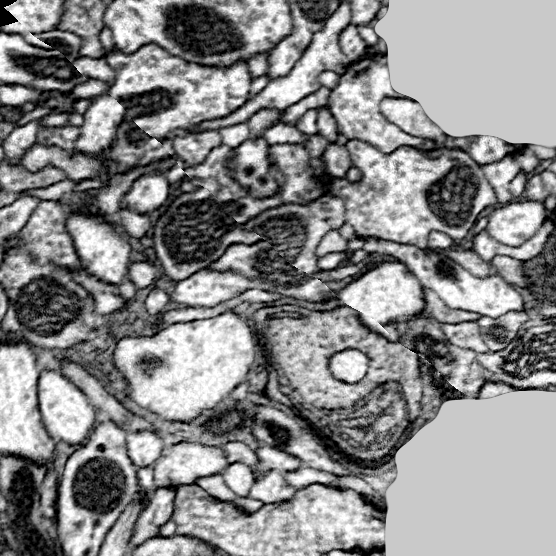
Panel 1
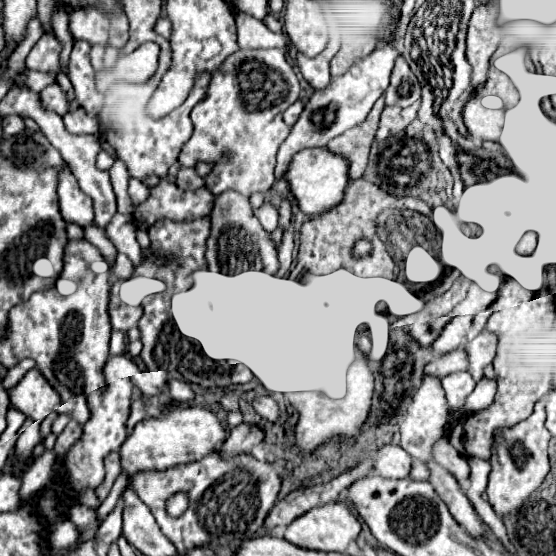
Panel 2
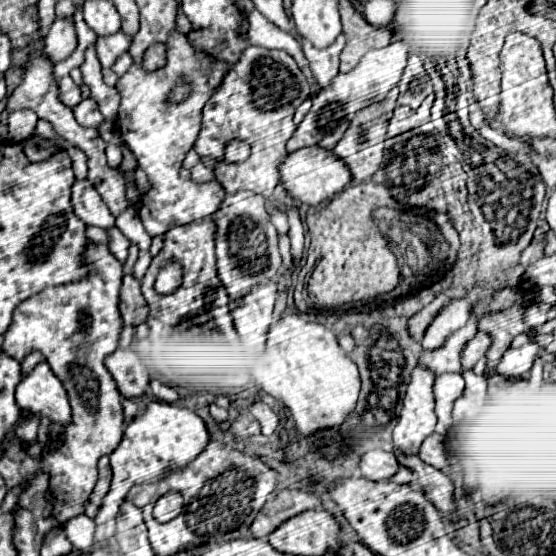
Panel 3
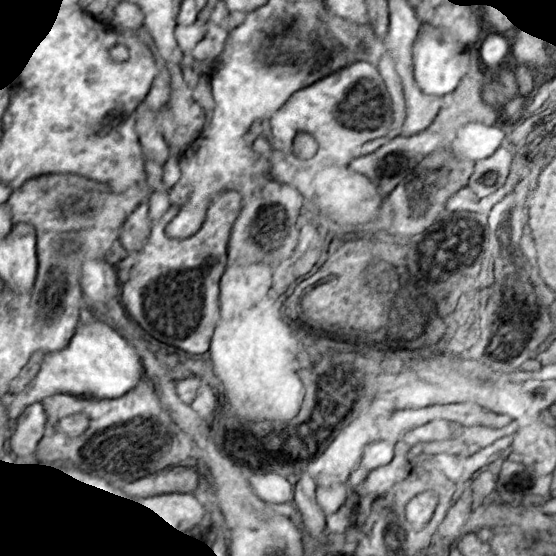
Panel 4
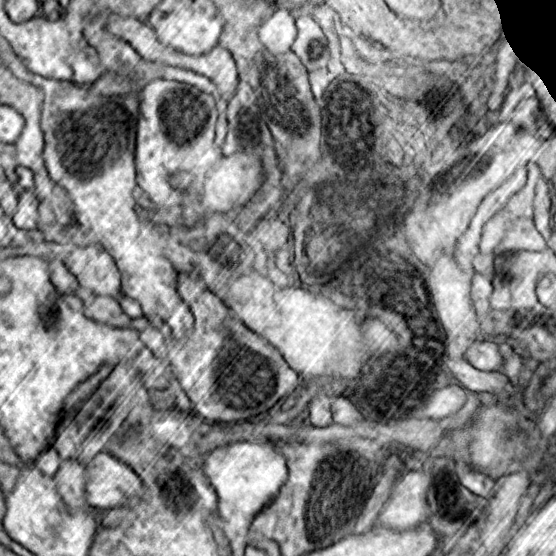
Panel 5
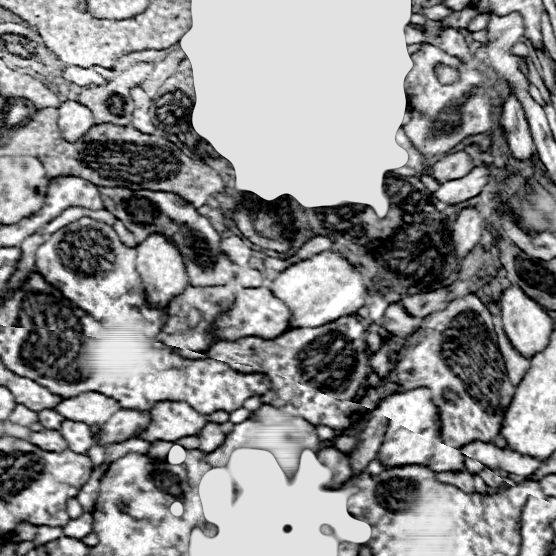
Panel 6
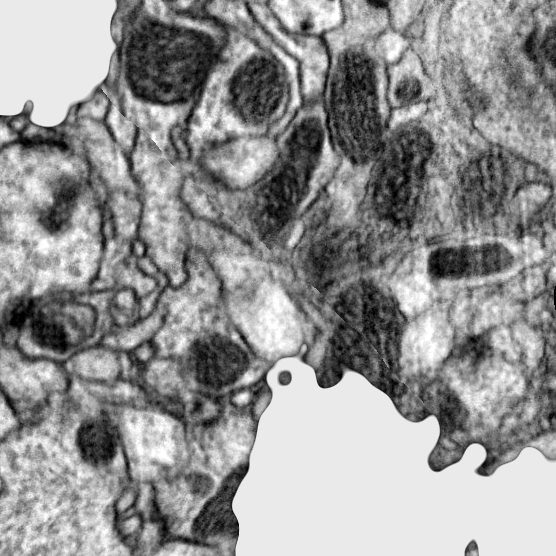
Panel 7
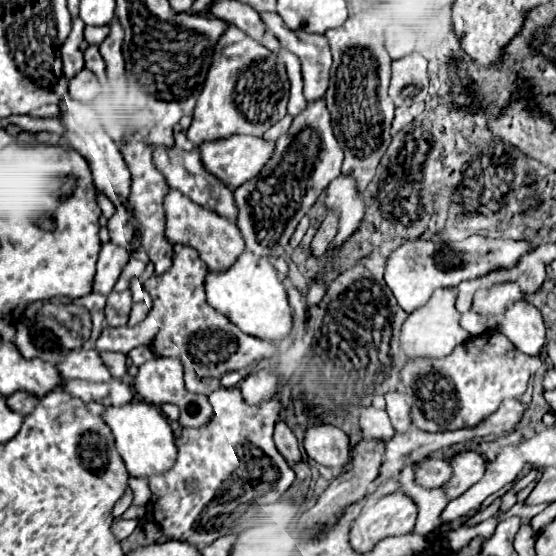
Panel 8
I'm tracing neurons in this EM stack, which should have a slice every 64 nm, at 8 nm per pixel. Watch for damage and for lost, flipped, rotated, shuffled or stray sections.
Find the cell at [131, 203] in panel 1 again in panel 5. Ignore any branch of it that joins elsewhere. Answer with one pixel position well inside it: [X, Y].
[169, 428]

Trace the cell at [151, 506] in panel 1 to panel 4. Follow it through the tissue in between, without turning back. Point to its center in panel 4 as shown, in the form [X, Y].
[331, 499]

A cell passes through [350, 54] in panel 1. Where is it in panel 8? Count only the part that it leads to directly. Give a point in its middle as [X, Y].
[85, 87]

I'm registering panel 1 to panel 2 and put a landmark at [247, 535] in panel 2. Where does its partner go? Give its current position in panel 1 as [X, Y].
[28, 333]

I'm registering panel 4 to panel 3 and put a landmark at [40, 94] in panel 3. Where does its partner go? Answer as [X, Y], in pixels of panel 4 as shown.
[159, 2]

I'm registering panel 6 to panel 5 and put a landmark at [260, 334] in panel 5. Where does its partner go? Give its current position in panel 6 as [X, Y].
[303, 324]

